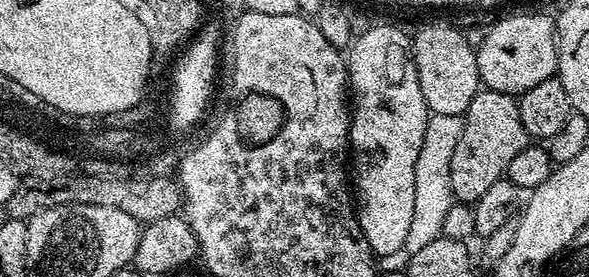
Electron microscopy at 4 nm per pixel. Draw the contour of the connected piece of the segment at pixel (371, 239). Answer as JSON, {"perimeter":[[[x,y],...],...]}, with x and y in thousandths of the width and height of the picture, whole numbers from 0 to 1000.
{"perimeter":[[[635,87],[628,116],[599,141],[591,181],[591,325],[598,343],[598,408],[594,415],[593,552],[598,560],[598,686],[604,704],[604,783],[618,838],[618,866],[625,866],[625,895],[642,931],[666,924],[686,881],[693,852],[693,823],[699,809],[699,751],[706,740],[706,563],[713,563],[713,520],[720,520],[720,462],[727,462],[732,408],[723,386],[720,332],[713,332],[713,274],[706,260],[699,137],[676,94],[645,94]]]}

